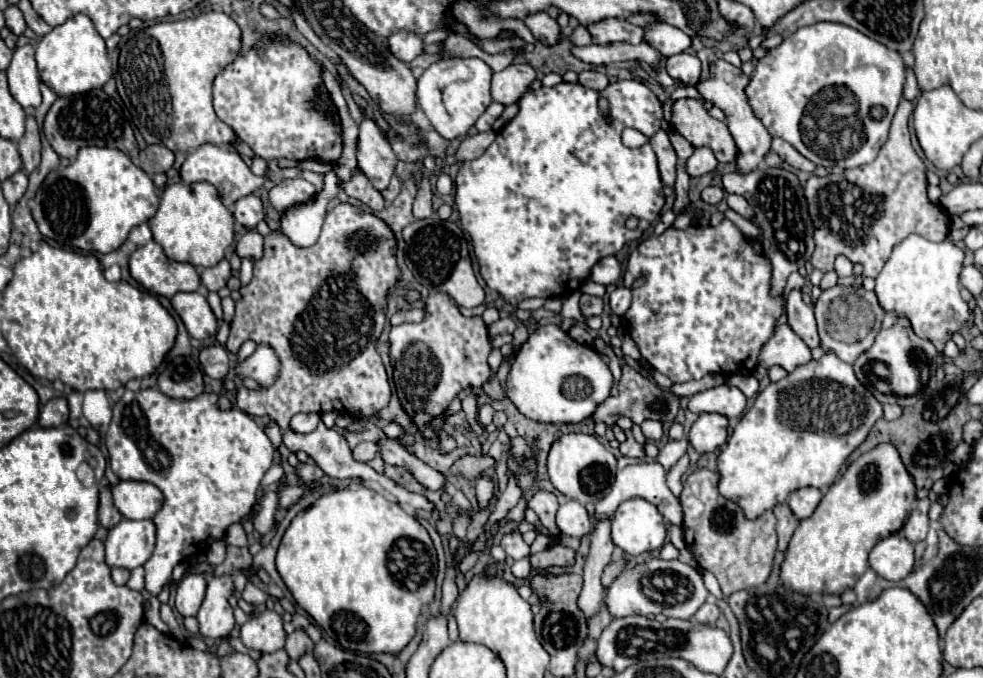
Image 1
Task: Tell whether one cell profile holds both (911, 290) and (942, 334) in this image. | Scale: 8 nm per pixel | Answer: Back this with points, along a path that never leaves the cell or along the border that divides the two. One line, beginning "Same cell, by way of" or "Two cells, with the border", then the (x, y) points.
Same cell, by way of (944, 309)

